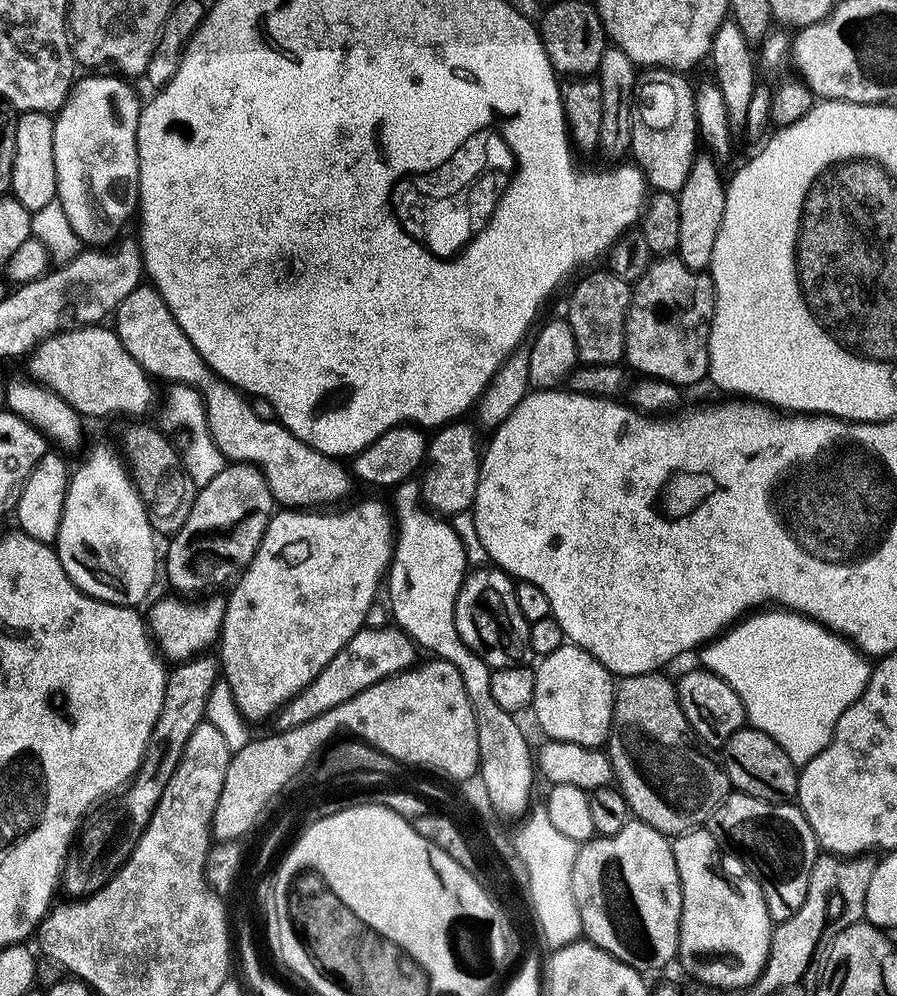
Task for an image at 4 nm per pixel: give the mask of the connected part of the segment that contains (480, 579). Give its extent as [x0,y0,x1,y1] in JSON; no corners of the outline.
[456,566,533,670]

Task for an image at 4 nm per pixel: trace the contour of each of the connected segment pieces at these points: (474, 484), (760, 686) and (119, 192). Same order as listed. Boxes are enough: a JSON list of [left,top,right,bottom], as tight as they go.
[[422,422,482,518],[702,610,873,766],[54,74,142,248]]

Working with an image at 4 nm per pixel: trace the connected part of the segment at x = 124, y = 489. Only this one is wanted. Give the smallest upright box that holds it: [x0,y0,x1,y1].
[54,444,158,609]

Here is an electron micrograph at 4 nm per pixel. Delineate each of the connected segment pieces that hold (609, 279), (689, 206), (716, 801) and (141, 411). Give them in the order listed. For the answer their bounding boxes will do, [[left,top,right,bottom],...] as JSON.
[[566,270,633,368],[678,155,728,274],[606,672,733,838],[29,325,156,418]]

